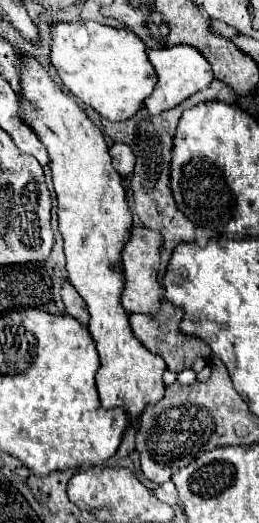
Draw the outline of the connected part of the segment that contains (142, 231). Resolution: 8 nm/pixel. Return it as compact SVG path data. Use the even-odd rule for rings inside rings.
M134 226L132 236L122 252L122 262L124 262L124 274L126 274L126 288L122 292L122 306L126 312L140 312L140 314L154 314L158 312L162 304L162 286L158 282L158 266L160 266L160 256L162 256L162 244L164 238L148 228Z

